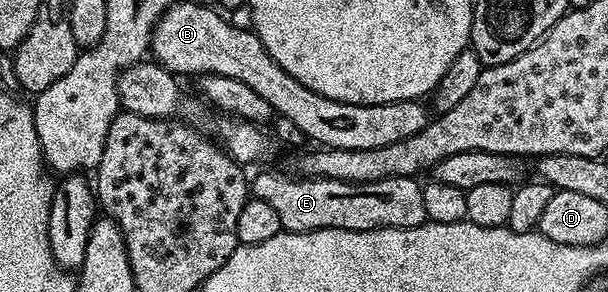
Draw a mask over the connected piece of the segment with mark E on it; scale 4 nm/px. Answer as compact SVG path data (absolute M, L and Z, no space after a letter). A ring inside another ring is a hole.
M259 173L249 181L250 196L274 207L288 233L308 233L318 229L408 229L428 220L423 185L415 177L386 177L373 183L353 183L292 176L278 177L275 173Z

